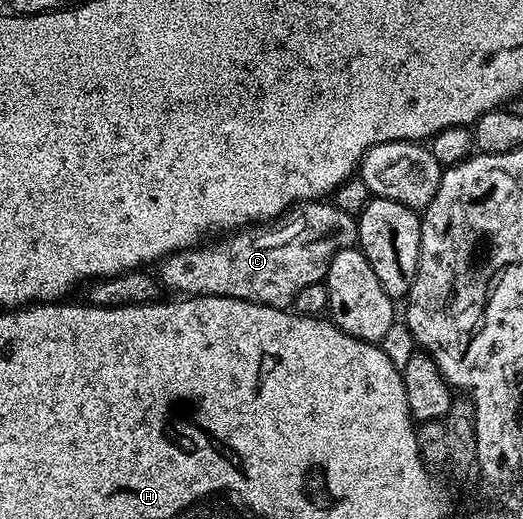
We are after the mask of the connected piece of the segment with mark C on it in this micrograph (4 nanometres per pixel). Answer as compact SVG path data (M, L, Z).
M315 200L300 202L290 207L281 218L261 228L243 228L219 238L222 238L219 242L207 241L205 244L180 250L163 258L156 270L163 287L167 291L179 290L179 295L182 296L239 298L245 302L259 302L265 306L286 308L293 303L300 288L308 288L308 284L316 284L325 279L332 264L332 256L338 250L349 250L357 243L358 223L355 215L340 212L340 208L336 208L333 201Z

